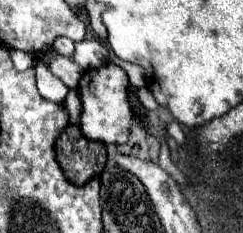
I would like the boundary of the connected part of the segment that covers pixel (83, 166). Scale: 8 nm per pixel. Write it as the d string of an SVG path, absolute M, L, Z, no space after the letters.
M70 126L56 142L58 164L74 184L84 184L98 176L106 164L106 146L82 136L80 128Z

